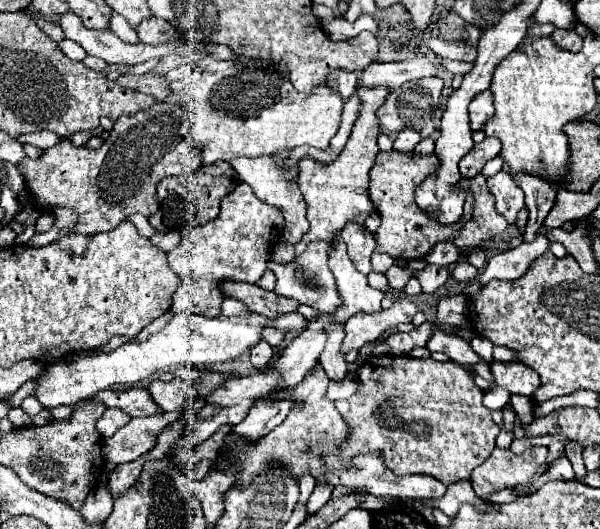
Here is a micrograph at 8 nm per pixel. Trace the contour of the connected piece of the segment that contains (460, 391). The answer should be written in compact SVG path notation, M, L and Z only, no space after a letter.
M383 355L367 357L357 371L359 389L349 399L337 399L337 411L351 427L351 439L345 443L345 457L353 453L381 453L385 465L397 475L431 475L445 485L461 479L469 479L473 469L481 465L495 449L499 425L491 419L491 411L483 405L483 393L475 385L473 375L455 361L413 359L407 355Z

